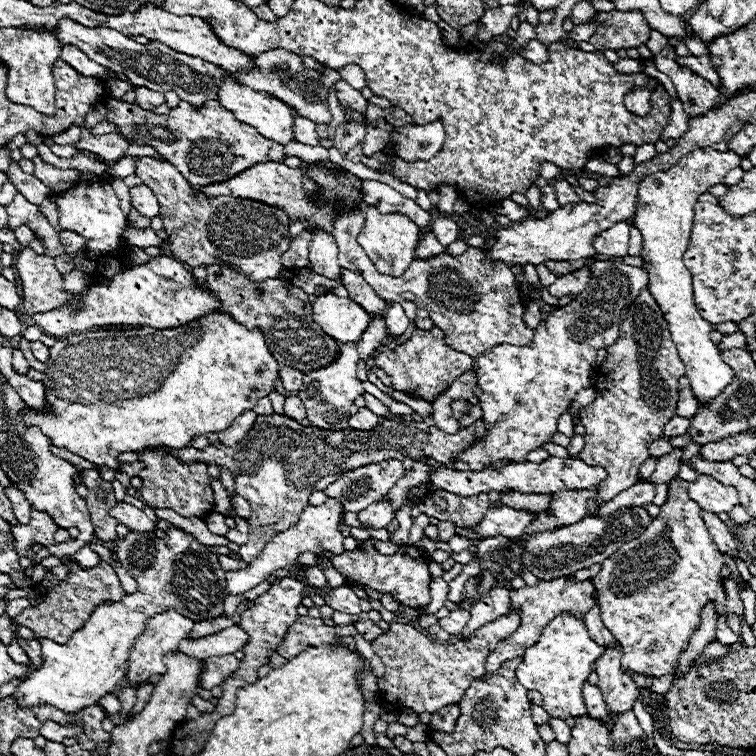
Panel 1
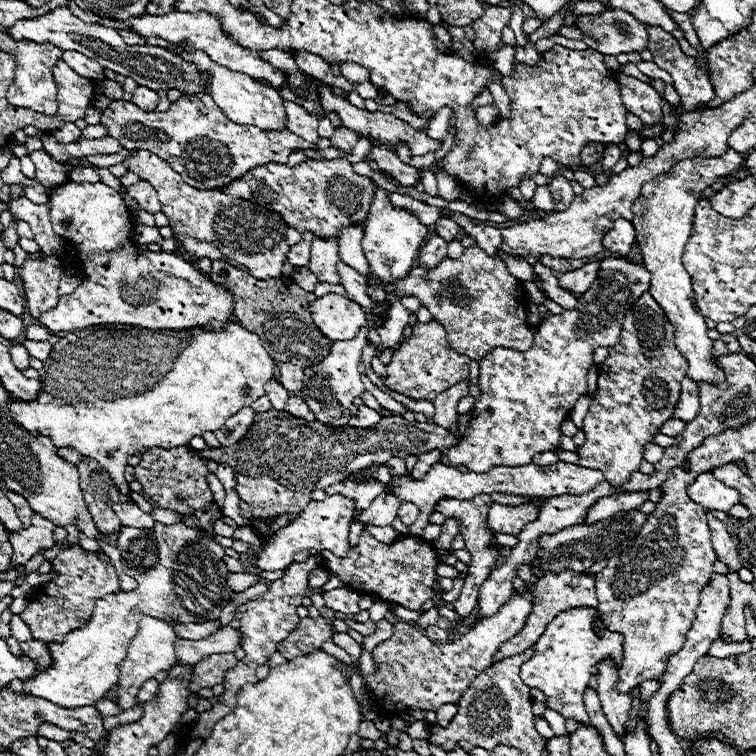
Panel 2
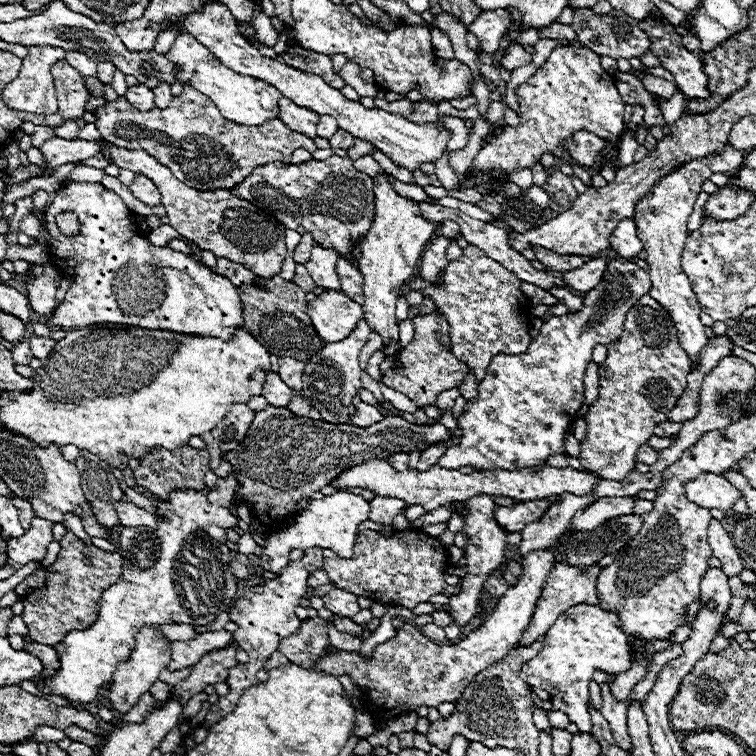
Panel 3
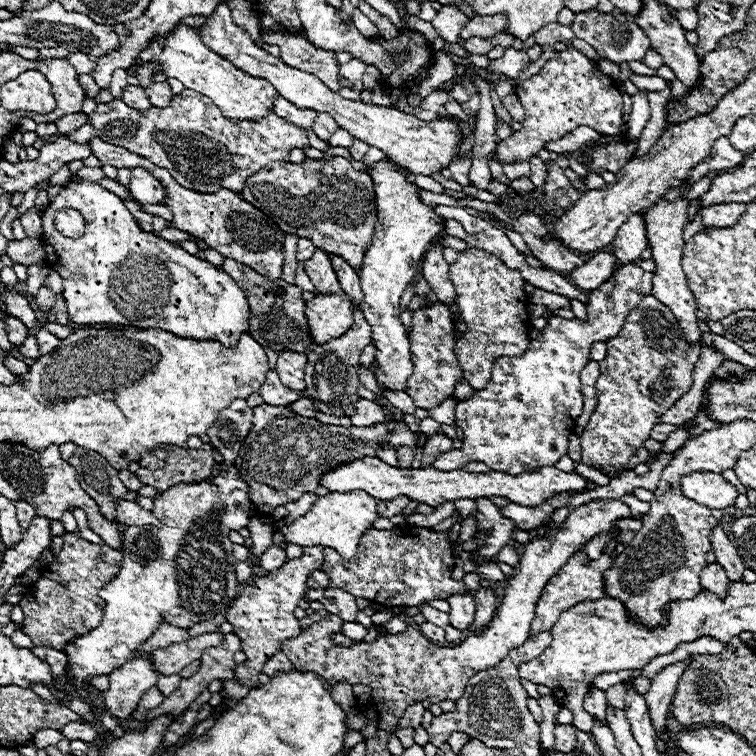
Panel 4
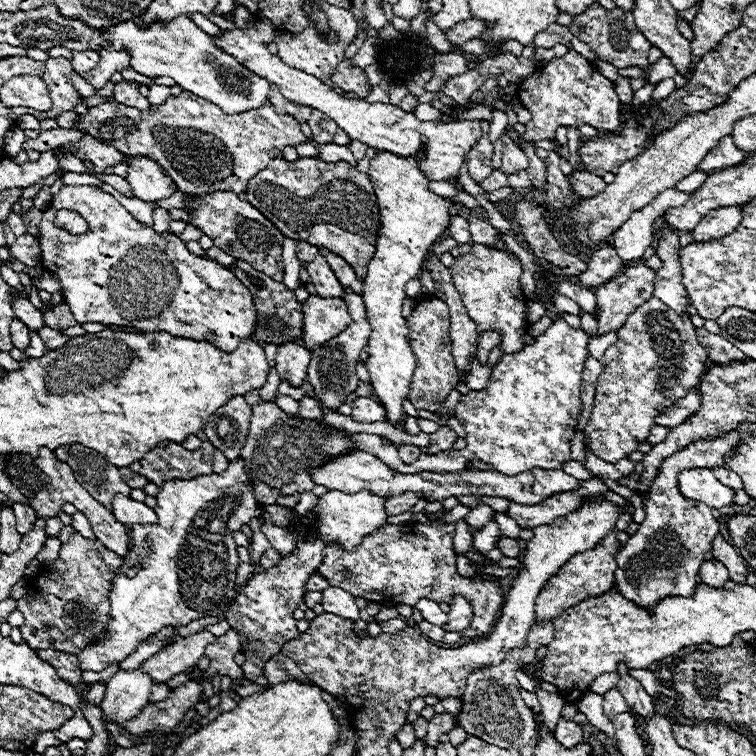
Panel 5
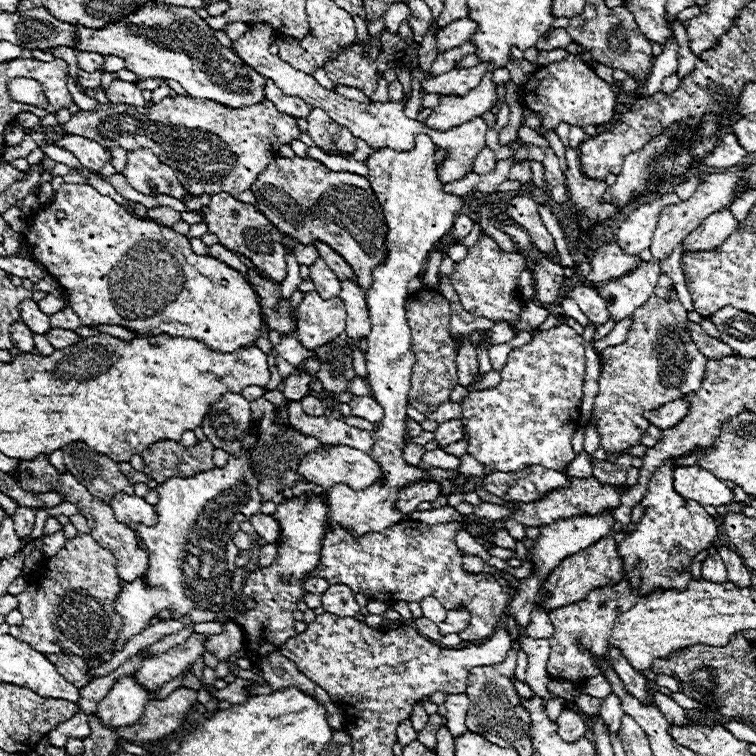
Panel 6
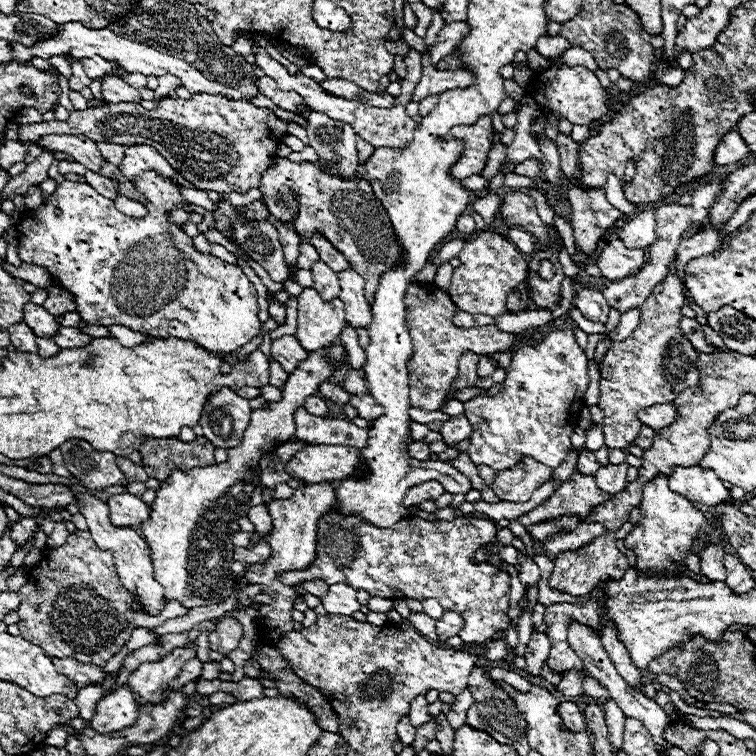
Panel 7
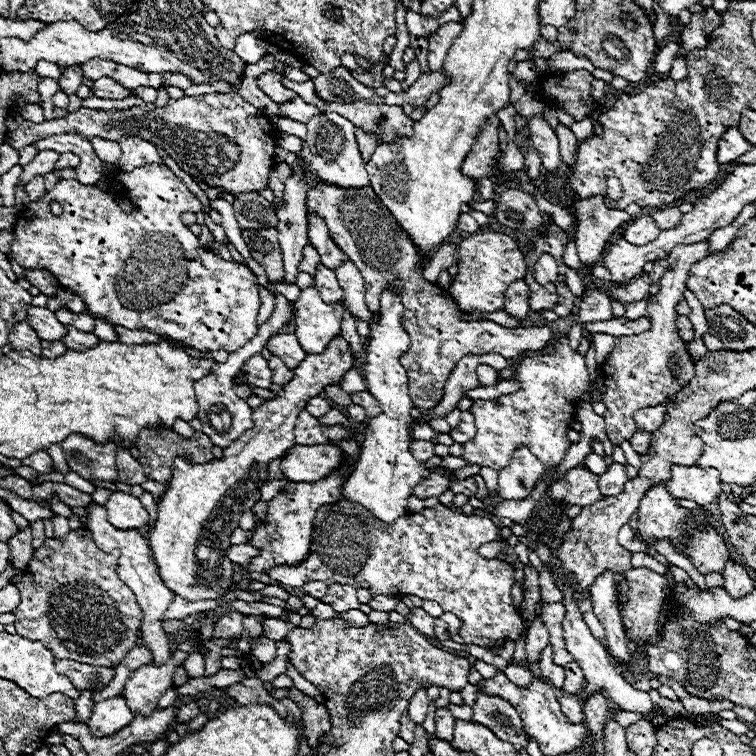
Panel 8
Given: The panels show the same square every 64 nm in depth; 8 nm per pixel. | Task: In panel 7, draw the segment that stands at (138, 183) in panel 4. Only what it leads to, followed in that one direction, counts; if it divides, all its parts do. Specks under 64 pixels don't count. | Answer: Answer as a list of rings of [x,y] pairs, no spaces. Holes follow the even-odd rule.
[[[126,146],[124,148],[124,162],[120,166],[120,172],[128,180],[134,180],[138,174],[142,174],[146,170],[154,170],[162,178],[170,178],[176,186],[180,186],[172,166],[156,150],[152,150],[150,146]],[[180,186],[180,194],[182,194],[182,198],[184,198],[186,202],[190,202],[190,204],[202,206],[202,208],[206,208],[206,210],[214,210],[214,202],[208,200],[208,196],[206,196],[204,190],[192,190],[192,188],[188,190],[188,188]]]

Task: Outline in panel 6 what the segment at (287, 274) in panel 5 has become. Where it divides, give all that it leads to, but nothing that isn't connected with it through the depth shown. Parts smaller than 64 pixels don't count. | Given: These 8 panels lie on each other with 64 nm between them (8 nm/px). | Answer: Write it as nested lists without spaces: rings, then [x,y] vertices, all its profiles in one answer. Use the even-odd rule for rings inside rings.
[[[286,252],[286,264],[288,264],[288,276],[280,286],[282,286],[282,296],[290,298],[298,288],[298,284],[302,282],[302,276],[300,276],[300,264],[296,262],[292,252]]]

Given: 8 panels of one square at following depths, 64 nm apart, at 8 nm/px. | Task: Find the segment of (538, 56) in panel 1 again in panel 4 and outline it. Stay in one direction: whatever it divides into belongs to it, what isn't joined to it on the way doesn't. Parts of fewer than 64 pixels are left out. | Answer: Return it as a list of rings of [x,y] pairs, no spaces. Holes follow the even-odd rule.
[[[514,46],[506,48],[506,54],[502,58],[496,58],[490,62],[488,72],[490,74],[506,74],[508,78],[516,78],[516,74],[522,70],[522,66],[528,66],[530,58],[524,50],[516,50]]]

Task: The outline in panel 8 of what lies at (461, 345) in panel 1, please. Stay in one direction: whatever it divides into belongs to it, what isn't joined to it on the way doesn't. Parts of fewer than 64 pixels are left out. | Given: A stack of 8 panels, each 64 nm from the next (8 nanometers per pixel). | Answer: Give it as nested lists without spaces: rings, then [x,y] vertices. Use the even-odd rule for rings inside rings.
[[[474,232],[458,244],[458,274],[447,292],[462,312],[496,312],[504,310],[504,292],[516,280],[526,276],[524,254],[516,240],[500,232]]]

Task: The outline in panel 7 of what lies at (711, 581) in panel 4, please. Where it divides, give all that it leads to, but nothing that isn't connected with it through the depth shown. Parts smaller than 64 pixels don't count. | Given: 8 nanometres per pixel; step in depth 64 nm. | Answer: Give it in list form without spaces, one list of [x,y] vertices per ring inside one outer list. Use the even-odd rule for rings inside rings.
[[[714,544],[704,546],[700,550],[700,574],[716,582],[726,580],[726,568],[722,564],[722,558],[724,558],[724,550],[720,546]]]

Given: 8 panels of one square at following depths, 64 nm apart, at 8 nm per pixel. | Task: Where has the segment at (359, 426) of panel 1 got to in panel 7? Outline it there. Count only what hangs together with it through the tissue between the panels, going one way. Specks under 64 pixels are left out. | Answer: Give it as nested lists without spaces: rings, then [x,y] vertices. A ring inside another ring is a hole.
[[[354,394],[350,398],[350,404],[358,410],[358,416],[366,418],[368,422],[372,422],[384,414],[382,406],[378,406],[378,402],[374,402],[374,398],[370,394]]]

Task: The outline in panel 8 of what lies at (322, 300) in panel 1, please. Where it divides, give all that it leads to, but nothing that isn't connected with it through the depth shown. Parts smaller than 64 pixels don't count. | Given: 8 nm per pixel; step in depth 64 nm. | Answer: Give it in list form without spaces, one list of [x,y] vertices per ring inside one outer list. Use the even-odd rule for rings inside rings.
[[[314,286],[304,288],[296,302],[296,338],[308,354],[320,354],[340,334],[344,306],[322,302]]]

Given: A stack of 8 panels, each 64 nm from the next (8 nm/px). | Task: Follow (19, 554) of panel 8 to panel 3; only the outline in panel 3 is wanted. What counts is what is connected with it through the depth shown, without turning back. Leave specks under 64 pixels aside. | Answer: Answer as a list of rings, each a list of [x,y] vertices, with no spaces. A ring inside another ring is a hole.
[[[12,496],[10,502],[14,502],[14,506],[18,506],[18,514],[22,518],[22,528],[28,528],[30,522],[32,522],[32,518],[36,516],[34,510],[32,510],[32,506],[30,506],[30,502],[28,500],[22,500],[18,496]]]

